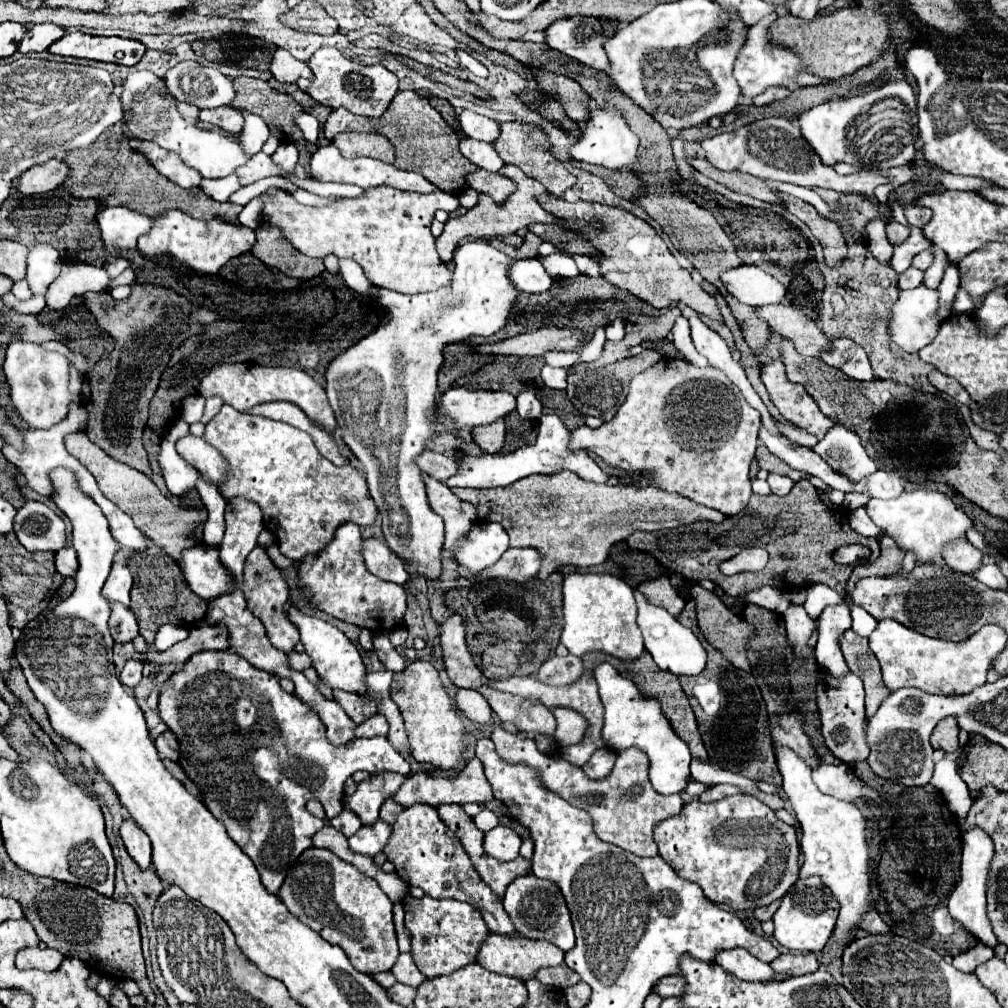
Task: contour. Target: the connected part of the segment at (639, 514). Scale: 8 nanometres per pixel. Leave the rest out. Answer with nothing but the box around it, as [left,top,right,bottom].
[454,472,726,580]

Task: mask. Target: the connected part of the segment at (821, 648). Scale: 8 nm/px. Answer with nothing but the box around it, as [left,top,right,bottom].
[816,604,850,676]

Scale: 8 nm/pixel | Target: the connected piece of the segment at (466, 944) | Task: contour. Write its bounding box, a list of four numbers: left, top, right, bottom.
[404,896,488,978]

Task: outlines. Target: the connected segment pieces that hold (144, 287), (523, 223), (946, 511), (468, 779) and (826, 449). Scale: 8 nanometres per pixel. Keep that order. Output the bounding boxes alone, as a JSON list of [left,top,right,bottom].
[[82,284,220,492],[436,164,568,262],[868,490,986,566],[392,758,492,808],[812,426,878,480]]

